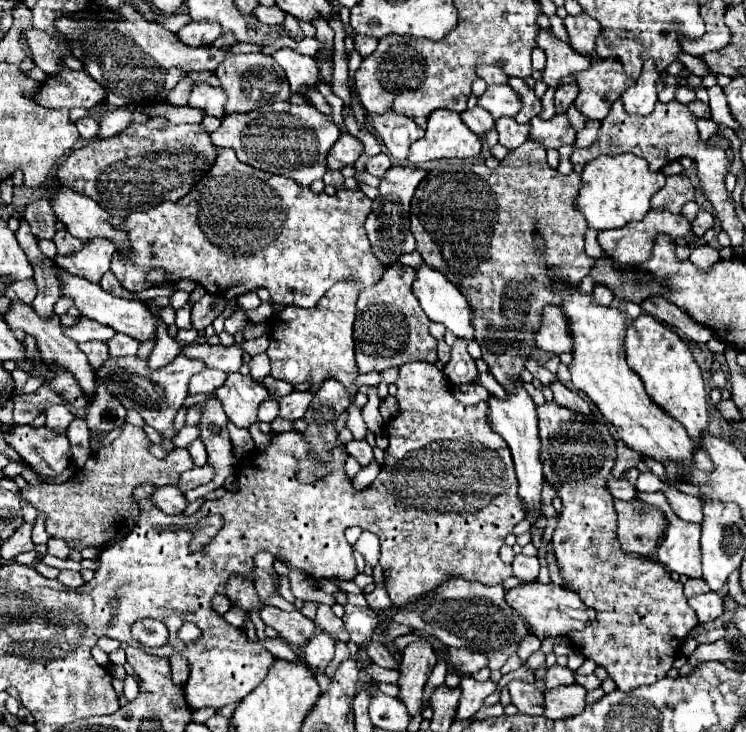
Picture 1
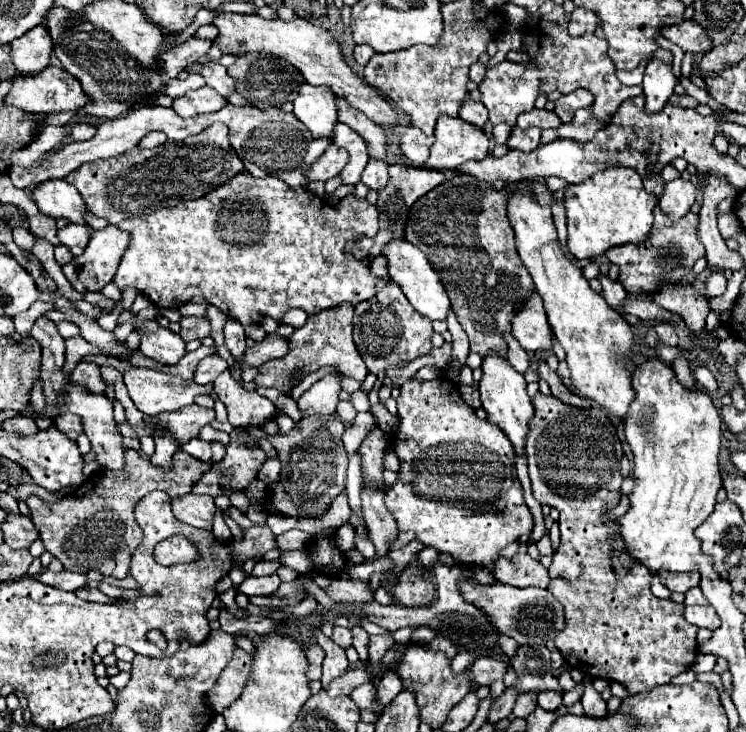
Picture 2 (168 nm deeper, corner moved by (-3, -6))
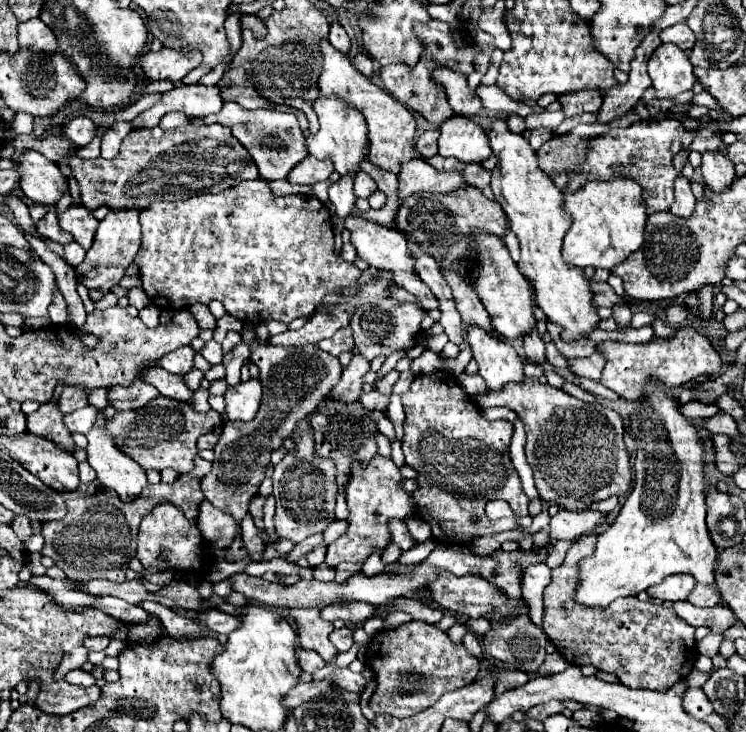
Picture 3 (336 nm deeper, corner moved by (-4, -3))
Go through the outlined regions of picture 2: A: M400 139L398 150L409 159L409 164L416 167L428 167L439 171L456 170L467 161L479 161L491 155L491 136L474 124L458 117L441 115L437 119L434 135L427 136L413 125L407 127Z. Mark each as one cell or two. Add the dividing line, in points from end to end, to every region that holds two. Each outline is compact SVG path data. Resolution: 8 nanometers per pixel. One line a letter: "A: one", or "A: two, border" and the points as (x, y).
A: two, border (434, 135), (434, 141), (429, 148), (429, 155), (424, 166)

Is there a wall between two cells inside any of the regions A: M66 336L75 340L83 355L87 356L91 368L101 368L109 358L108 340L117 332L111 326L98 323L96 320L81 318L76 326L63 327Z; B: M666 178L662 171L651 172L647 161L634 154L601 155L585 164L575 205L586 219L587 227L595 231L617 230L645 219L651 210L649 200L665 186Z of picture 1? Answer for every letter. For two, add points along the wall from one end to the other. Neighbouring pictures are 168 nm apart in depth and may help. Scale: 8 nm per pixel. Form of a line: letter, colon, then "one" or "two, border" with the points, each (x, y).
A: two, border (106, 341), (94, 338), (77, 343)
B: one

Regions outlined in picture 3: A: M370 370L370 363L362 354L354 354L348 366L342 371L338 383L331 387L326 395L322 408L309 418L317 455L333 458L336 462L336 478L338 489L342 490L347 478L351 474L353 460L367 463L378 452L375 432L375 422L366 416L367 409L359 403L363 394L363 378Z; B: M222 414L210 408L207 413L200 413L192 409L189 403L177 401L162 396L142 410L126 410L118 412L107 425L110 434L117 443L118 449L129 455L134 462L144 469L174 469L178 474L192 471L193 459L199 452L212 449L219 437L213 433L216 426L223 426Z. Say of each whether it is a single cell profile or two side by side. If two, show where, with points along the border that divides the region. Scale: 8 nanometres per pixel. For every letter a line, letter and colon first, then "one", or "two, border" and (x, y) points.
A: two, border (325, 400), (342, 401), (358, 401)
B: two, border (212, 432), (204, 432), (196, 440), (196, 448), (199, 451)

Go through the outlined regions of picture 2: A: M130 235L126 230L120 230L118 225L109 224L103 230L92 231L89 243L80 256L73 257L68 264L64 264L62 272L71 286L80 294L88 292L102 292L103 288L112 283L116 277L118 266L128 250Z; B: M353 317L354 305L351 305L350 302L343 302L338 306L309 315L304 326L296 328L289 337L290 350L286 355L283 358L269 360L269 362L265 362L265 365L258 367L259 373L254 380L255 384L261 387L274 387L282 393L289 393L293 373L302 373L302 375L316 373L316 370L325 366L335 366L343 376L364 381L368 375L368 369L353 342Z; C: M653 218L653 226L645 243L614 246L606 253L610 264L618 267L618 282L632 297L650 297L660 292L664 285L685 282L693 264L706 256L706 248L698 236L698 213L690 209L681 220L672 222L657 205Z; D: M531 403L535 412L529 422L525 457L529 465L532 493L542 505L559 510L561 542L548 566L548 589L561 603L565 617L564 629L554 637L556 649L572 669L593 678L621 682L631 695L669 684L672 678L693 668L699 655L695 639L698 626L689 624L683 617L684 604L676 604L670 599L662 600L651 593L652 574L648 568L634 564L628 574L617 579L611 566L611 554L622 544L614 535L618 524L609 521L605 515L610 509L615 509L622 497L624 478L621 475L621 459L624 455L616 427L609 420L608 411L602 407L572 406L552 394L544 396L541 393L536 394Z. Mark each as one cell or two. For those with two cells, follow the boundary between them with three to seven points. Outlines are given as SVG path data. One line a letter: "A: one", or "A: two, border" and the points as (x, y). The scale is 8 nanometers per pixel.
A: one
B: one
C: one
D: one

